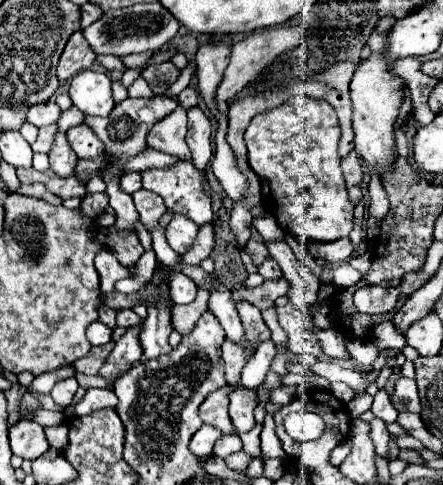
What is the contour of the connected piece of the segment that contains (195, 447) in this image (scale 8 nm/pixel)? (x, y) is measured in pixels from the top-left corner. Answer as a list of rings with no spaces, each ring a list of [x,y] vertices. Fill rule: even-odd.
[[[203,424],[203,426],[193,434],[189,448],[191,448],[193,454],[197,454],[197,456],[201,456],[201,458],[207,458],[207,456],[211,456],[211,450],[213,450],[215,440],[219,440],[221,436],[223,436],[223,434],[221,434],[217,428],[211,428],[211,426]]]

